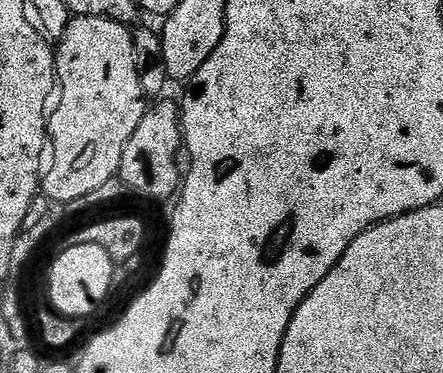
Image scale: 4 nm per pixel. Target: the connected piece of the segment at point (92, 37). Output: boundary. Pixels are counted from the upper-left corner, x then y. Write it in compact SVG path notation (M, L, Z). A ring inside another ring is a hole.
M72 16L66 26L66 34L58 42L55 49L58 99L48 116L51 156L52 150L54 154L50 170L48 172L47 169L42 178L43 195L53 203L80 199L119 175L126 142L134 138L138 122L142 122L150 107L149 97L142 90L142 82L138 82L138 62L132 33L129 25L105 16Z

